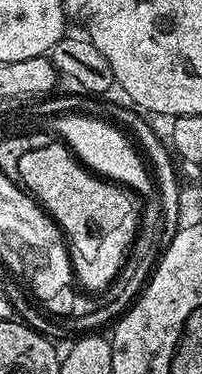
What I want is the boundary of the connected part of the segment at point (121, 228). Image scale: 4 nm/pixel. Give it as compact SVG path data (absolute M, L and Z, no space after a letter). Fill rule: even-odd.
M45 141L41 148L31 149L20 158L19 183L60 227L68 244L76 282L89 293L104 291L117 278L123 258L129 254L131 240L137 234L139 211L138 208L133 208L133 203L129 200L130 192L124 186L90 171L79 162L64 142L56 142Z

